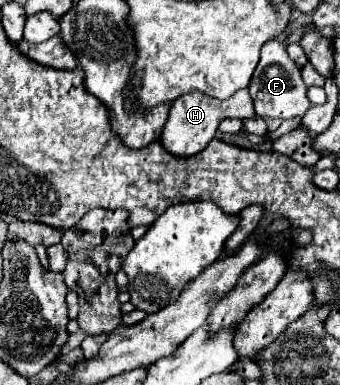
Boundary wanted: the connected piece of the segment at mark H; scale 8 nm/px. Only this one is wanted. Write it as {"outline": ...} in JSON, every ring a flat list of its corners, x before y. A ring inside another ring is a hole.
{"outline":[[241,89,227,101,219,101,215,97,207,97,203,93,187,93,183,97,177,97,169,109,167,123,161,133,161,143,163,147,173,153,173,155,195,155,207,147,207,143,215,137,215,131,219,123,227,117,239,117,239,119,251,119,255,117,253,101,247,89]]}

